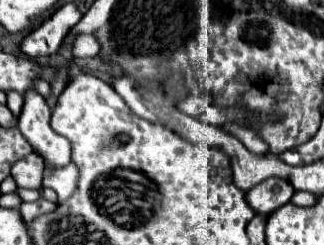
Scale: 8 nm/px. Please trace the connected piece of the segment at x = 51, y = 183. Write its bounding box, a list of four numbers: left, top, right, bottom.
[43,162,79,204]

